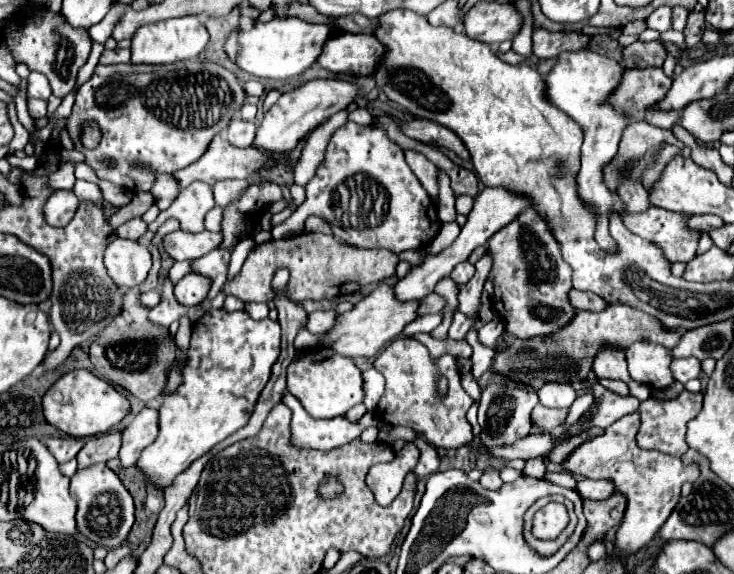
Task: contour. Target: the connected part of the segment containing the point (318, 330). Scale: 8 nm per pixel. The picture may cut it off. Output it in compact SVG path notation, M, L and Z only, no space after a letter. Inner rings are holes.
M320 310L308 314L308 330L312 334L324 334L336 326L338 312L336 310Z

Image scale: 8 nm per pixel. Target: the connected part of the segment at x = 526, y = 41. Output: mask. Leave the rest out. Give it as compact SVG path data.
M514 2L518 6L518 10L524 14L524 28L520 30L520 34L512 40L512 50L516 54L520 54L522 58L530 58L532 56L532 22L530 22L530 12L528 12L528 4L526 2Z

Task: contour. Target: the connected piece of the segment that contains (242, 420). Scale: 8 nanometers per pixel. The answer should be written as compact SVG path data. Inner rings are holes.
M210 308L192 330L180 386L164 396L160 406L160 434L142 450L138 466L154 486L166 488L196 458L246 426L264 390L272 366L280 356L280 324L264 318L252 320L242 312Z

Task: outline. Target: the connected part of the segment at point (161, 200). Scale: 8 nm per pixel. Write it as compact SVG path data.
M160 174L160 178L156 178L156 186L150 190L154 196L154 202L160 210L166 210L172 200L176 198L176 194L180 192L176 186L176 180L172 178L172 174Z

